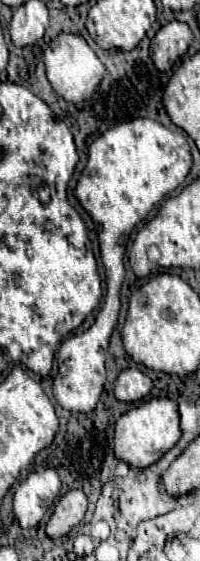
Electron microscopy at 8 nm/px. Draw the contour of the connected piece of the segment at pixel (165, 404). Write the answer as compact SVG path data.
M151 398L147 402L141 402L141 406L125 412L117 424L115 424L115 456L129 466L145 468L155 464L167 450L171 450L179 438L179 410L177 402L171 398Z

